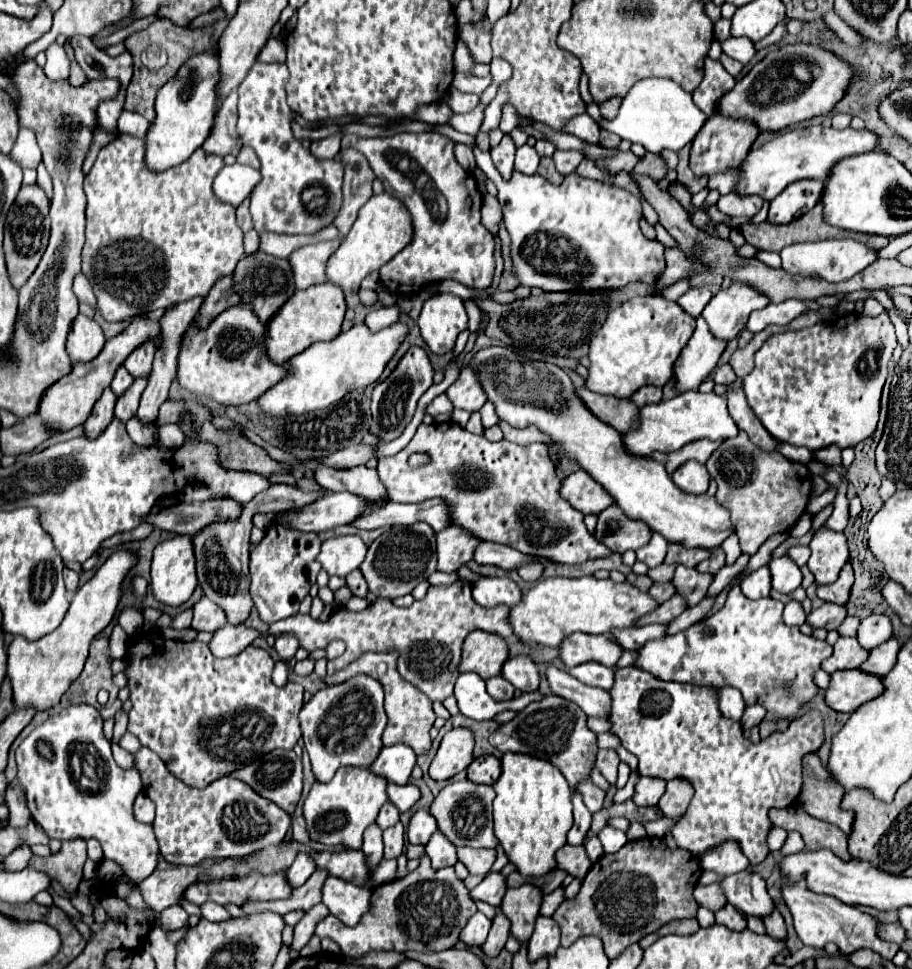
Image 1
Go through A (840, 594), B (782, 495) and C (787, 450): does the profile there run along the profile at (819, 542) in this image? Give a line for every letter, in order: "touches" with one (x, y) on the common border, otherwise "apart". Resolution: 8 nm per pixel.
A: touches (837, 577)
B: apart
C: apart

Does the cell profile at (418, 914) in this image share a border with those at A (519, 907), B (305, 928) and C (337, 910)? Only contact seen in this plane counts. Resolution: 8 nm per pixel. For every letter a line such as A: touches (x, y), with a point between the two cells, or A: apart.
A: apart
B: touches (319, 922)
C: touches (359, 919)

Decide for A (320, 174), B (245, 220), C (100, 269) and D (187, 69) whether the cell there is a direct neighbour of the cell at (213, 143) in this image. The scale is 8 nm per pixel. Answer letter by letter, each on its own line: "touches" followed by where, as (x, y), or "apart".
A: touches (237, 118)
B: apart
C: touches (210, 153)
D: touches (212, 125)

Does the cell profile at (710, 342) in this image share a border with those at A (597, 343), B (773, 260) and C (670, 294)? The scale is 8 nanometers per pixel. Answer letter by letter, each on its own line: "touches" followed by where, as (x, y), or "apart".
A: touches (683, 347)
B: apart
C: apart

